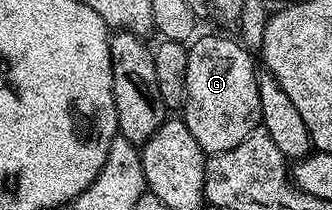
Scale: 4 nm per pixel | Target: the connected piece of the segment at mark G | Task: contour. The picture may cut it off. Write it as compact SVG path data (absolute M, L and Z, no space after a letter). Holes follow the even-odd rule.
M196 36L190 42L187 58L187 99L185 120L193 139L204 154L220 153L237 147L260 124L257 61L243 45L231 37ZM187 113L187 114L186 114Z

